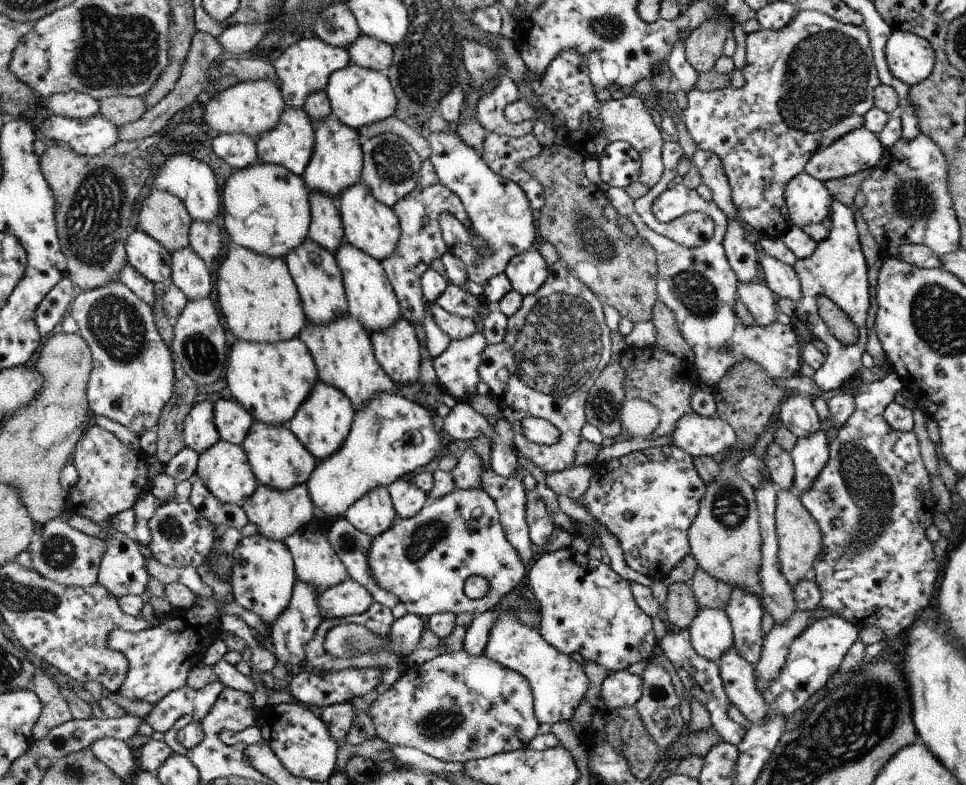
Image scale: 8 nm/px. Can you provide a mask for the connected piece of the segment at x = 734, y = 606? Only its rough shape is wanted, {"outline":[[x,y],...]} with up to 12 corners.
{"outline":[[733,587],[725,611],[734,649],[755,665],[765,638],[761,598]]}

